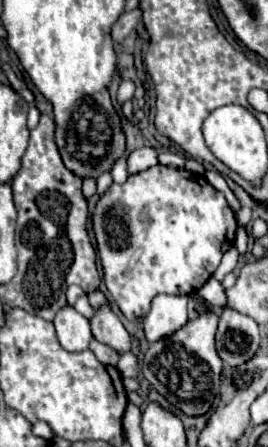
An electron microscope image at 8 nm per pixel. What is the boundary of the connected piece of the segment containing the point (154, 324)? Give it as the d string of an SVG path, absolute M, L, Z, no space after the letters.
M160 294L152 300L150 314L144 316L144 324L142 324L146 332L146 340L150 344L166 336L172 336L188 322L186 302L188 296L168 296L168 294Z

